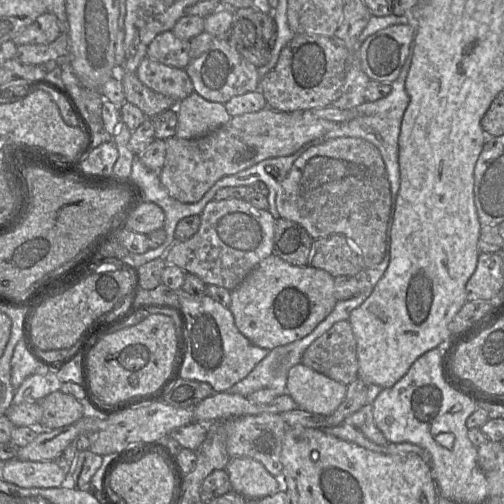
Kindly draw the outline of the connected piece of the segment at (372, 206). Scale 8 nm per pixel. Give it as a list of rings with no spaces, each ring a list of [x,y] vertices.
[[[332,138],[305,150],[281,182],[275,204],[280,218],[301,225],[314,240],[344,235],[360,251],[365,268],[375,268],[385,258],[392,225],[391,186],[380,151],[362,138]]]

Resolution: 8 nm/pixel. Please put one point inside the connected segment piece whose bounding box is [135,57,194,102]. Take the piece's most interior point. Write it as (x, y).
(175, 83)

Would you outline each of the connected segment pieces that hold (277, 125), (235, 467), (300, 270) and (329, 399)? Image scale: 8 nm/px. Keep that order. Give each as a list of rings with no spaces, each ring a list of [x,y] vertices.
[[[266,106],[260,111],[234,116],[201,137],[182,139],[174,136],[165,140],[165,163],[158,172],[159,178],[171,197],[183,203],[195,203],[222,177],[236,174],[268,158],[294,154],[337,124],[316,118],[310,112],[280,112]]]
[[[230,458],[225,470],[232,491],[246,498],[259,499],[279,492],[276,478],[252,458]]]
[[[272,254],[231,292],[229,310],[237,329],[254,345],[272,350],[309,335],[334,309],[334,277],[312,266],[291,265]]]
[[[299,363],[287,376],[288,394],[299,409],[329,416],[343,402],[347,386]]]

